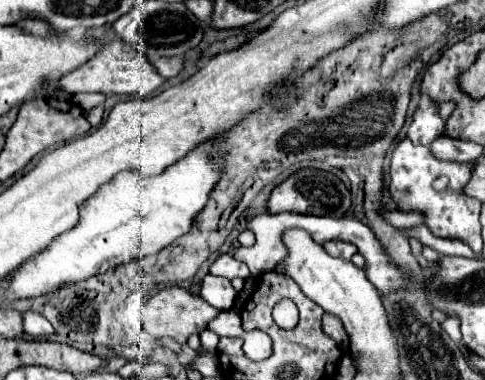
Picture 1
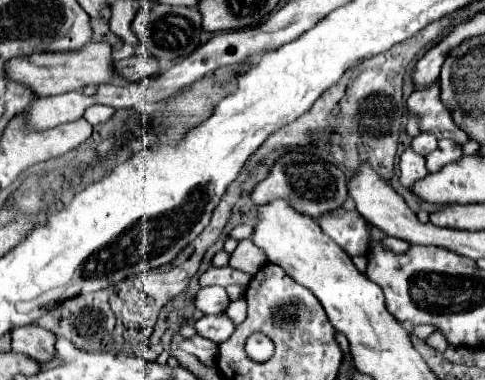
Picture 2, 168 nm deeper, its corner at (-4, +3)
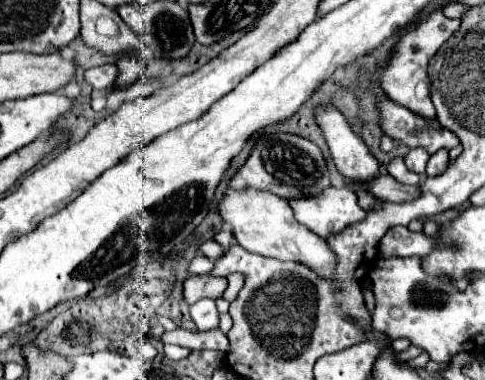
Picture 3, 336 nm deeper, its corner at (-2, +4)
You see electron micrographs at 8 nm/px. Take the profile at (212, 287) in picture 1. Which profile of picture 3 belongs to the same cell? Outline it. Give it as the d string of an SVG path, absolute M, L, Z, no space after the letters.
M207 298L199 300L189 310L191 310L191 318L199 332L207 332L219 326L219 314L215 308L215 300L207 300Z

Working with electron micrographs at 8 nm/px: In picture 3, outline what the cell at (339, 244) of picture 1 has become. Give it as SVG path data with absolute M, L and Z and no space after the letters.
M329 186L321 196L305 200L289 200L295 218L321 238L337 234L343 228L365 218L365 210L357 204L357 194L349 188Z

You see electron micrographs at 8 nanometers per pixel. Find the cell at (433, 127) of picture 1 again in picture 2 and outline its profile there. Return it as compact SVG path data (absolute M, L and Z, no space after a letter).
M419 133L417 137L413 137L411 147L419 153L419 155L429 155L431 151L437 149L437 137L431 133Z

